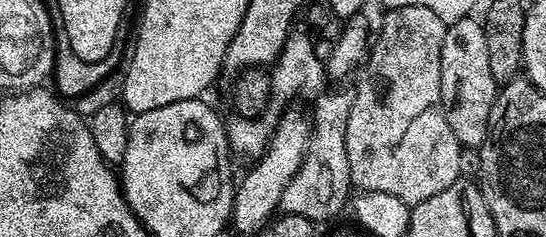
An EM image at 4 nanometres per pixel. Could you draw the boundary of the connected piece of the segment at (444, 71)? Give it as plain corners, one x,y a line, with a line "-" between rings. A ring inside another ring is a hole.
477,16
462,17
446,26
444,43
440,47
440,91
444,115
452,135
463,147
481,147
490,133
490,116
498,97
499,82
492,79
488,64
488,39

